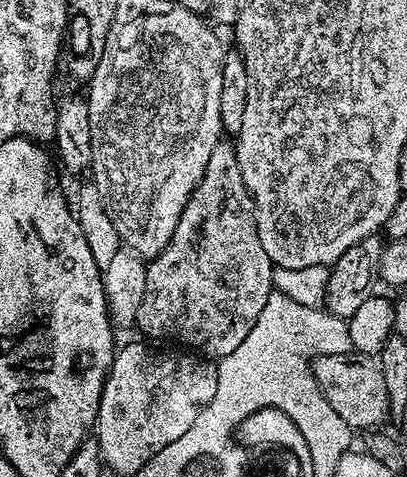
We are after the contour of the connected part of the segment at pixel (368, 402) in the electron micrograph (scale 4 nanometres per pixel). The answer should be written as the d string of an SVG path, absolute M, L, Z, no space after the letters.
M356 353L346 355L318 355L310 363L312 375L316 378L316 384L320 386L320 391L330 401L330 409L342 417L342 421L352 428L353 432L368 433L379 428L383 419L389 418L388 398L386 397L386 383L382 377L379 366L371 358L361 357Z

